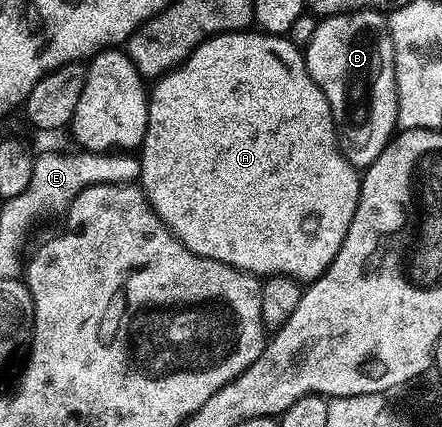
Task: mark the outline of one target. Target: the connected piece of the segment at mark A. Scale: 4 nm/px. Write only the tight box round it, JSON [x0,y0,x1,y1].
[138,31,361,283]

